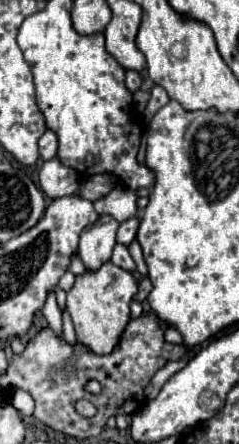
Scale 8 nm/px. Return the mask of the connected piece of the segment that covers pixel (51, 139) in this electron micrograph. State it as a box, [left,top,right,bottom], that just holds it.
[39,130,57,160]

